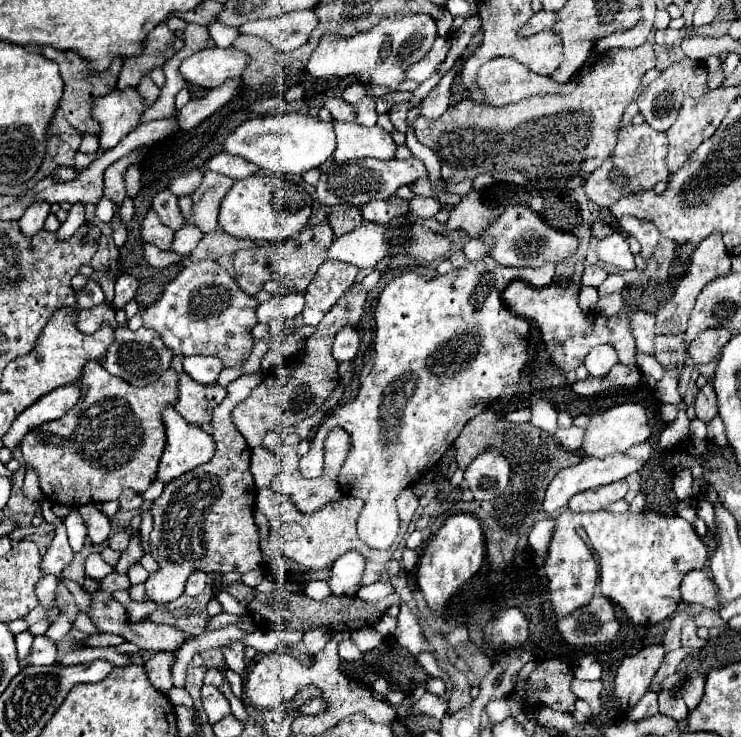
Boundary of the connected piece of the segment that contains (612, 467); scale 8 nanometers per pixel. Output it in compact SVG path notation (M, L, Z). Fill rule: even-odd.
M643 442L643 444L639 444L639 446L629 448L629 450L623 452L623 454L615 454L615 456L607 456L607 458L585 458L583 462L561 470L561 472L555 476L555 480L549 484L547 492L545 492L543 510L545 510L547 514L555 514L555 512L559 512L561 508L567 506L567 502L569 502L571 496L575 496L575 494L579 494L579 492L585 492L585 490L591 490L591 488L597 488L597 486L605 486L605 484L623 480L623 478L629 476L631 472L641 470L643 464L651 458L651 454L653 454L653 448L651 448L647 442Z

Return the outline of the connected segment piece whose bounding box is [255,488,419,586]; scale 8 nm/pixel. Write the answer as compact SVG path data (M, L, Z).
M263 488L263 490L257 490L257 500L255 500L255 506L267 516L269 524L271 524L271 536L269 536L269 546L281 554L285 554L287 558L303 564L305 568L309 570L323 570L323 568L331 568L333 562L345 554L347 550L359 550L367 564L365 564L365 574L361 578L361 586L365 584L373 584L381 578L381 572L386 570L388 563L393 556L393 552L397 550L399 542L403 540L407 528L409 528L409 522L417 510L417 502L419 498L415 496L415 492L411 488L405 488L399 492L395 504L397 504L397 511L399 518L401 518L401 528L399 528L399 534L395 544L385 548L383 550L369 548L367 544L363 544L355 532L355 524L357 524L357 518L359 518L359 512L363 510L365 502L361 498L351 498L351 496L345 496L341 498L339 502L331 502L327 504L325 508L319 508L317 512L311 512L311 514L303 514L287 496L283 494L277 494L273 492L271 488Z

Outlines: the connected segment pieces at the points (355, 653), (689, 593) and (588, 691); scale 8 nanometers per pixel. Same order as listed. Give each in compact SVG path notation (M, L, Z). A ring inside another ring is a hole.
M351 638L345 639L338 644L338 654L345 661L358 661L359 658L363 658L363 652L357 650L357 646L353 644Z
M703 570L689 572L681 582L681 600L685 604L703 604L705 608L715 608L715 586Z
M573 680L573 690L575 690L575 696L585 700L591 710L593 710L593 716L599 716L603 714L603 698L601 698L601 690L603 690L603 684L601 680L595 680L595 682L583 682L583 680Z

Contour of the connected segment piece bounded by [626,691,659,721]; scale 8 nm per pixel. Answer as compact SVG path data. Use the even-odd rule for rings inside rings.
M648 691L632 710L628 711L626 718L634 721L636 717L643 715L654 716L659 713L657 693Z

